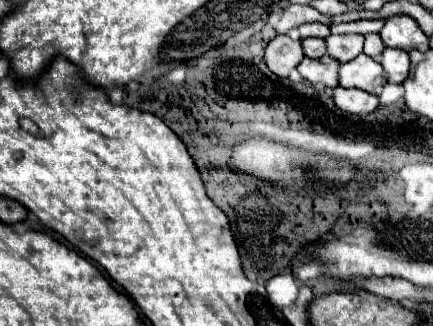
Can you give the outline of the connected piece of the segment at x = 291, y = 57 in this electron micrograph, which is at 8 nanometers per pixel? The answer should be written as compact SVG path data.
M277 35L265 47L265 63L277 77L289 77L291 69L295 69L303 57L301 41L293 41L287 35Z

